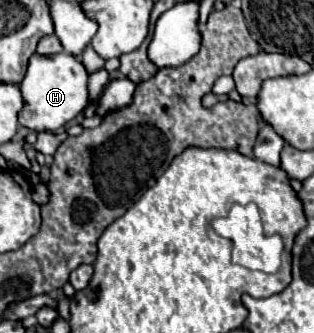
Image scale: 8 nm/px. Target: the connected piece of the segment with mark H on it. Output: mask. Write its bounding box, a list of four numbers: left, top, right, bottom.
[19,52,89,132]

